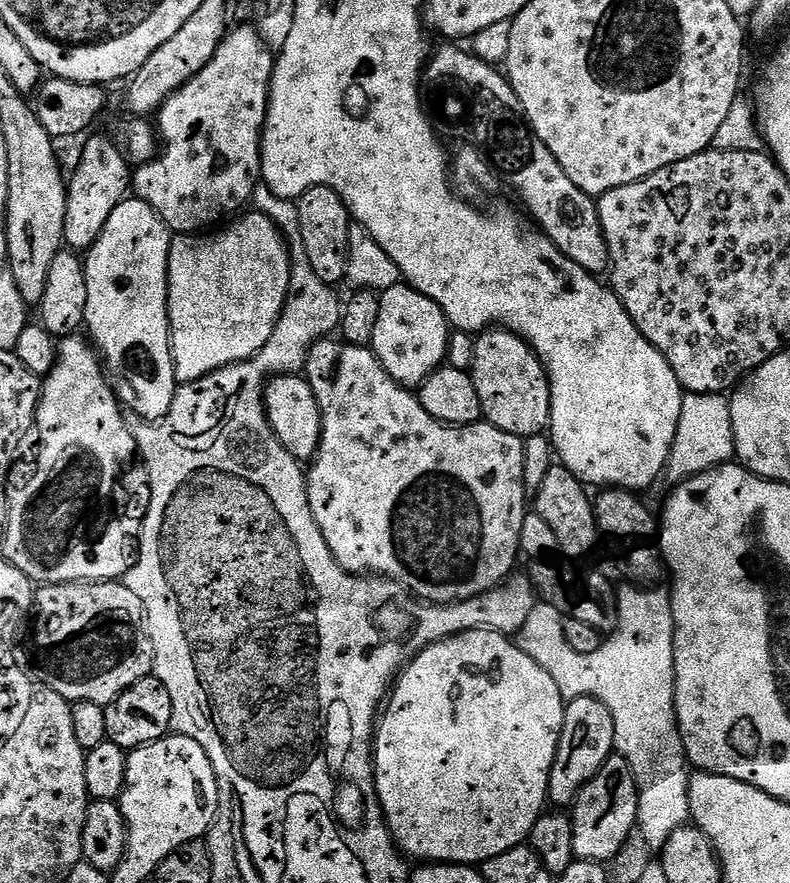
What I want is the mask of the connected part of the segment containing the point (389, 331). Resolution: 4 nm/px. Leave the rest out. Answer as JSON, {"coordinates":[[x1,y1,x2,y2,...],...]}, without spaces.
{"coordinates":[[407,282,390,286,390,290,379,293,379,298,378,323,374,325,371,350,394,382,409,390,419,389,448,359,448,320,433,300]]}

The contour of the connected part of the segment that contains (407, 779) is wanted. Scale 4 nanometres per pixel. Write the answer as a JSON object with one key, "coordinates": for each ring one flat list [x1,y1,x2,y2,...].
{"coordinates":[[489,628,470,630,469,632,458,634,457,636,451,636,445,640,439,640,423,648,417,656,412,657,403,671,401,671,398,679,395,681,394,687,391,689,390,695,387,697,386,703,383,705,382,715,379,717,378,723,374,729,374,743,372,746,372,766,376,778,376,797,380,800,380,808,384,811,384,820,388,823,388,829,392,832,392,838,396,841,397,849,399,849,405,857,411,858,411,856,413,856,414,859,420,860,416,862,439,862,441,864,479,866,483,864,486,858,494,858,494,854,503,854,505,850,510,850,514,846,525,843,532,835,534,822,538,822,538,818,544,815,546,805,549,803,548,783,550,782,550,770,554,766,554,754,558,754,558,742,562,734,565,707,565,698,558,690,558,685,554,682,554,678,550,678,550,674,546,674,546,670,542,670,542,666,538,666,538,662,534,662,534,658,527,656,527,654,520,649,519,643,513,642,509,637,504,636,500,632,492,632]]}

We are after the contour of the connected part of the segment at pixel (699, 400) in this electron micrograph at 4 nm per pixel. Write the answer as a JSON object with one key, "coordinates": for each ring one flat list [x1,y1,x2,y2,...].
{"coordinates":[[689,392,682,402,682,414,678,418,678,430,672,447,668,449,666,476,672,482,691,480,711,468,719,468,735,457,734,426,730,414,730,400,719,392,698,394]]}

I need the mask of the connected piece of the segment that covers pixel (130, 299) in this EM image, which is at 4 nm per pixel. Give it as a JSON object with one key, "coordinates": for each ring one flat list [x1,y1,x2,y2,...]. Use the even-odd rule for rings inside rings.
{"coordinates":[[126,198,114,210,114,214,110,214,102,234,83,257,86,274,84,328,102,357,105,369,112,375,110,383,116,390,117,400,131,415,133,412,136,418,144,422,163,420,174,402,178,387,172,361,172,327,168,317,168,259,173,239,173,233,146,201],[131,352,136,352,132,356,136,364,128,364]]}

